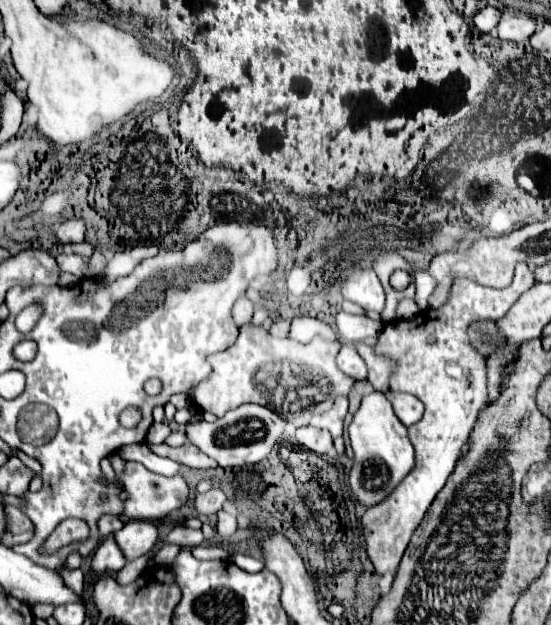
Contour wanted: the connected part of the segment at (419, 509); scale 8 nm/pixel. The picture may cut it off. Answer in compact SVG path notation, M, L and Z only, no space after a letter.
M526 263L516 265L514 281L506 289L484 287L470 279L456 279L444 307L436 311L424 309L410 321L396 319L384 325L374 349L390 355L398 363L390 377L390 389L416 395L426 405L426 411L418 423L408 427L408 437L416 449L414 469L400 481L388 499L372 505L362 517L366 551L378 575L398 567L414 529L420 525L426 509L454 471L462 447L470 441L478 415L488 407L486 357L472 347L468 327L472 323L502 319L516 299L534 283L534 269Z

